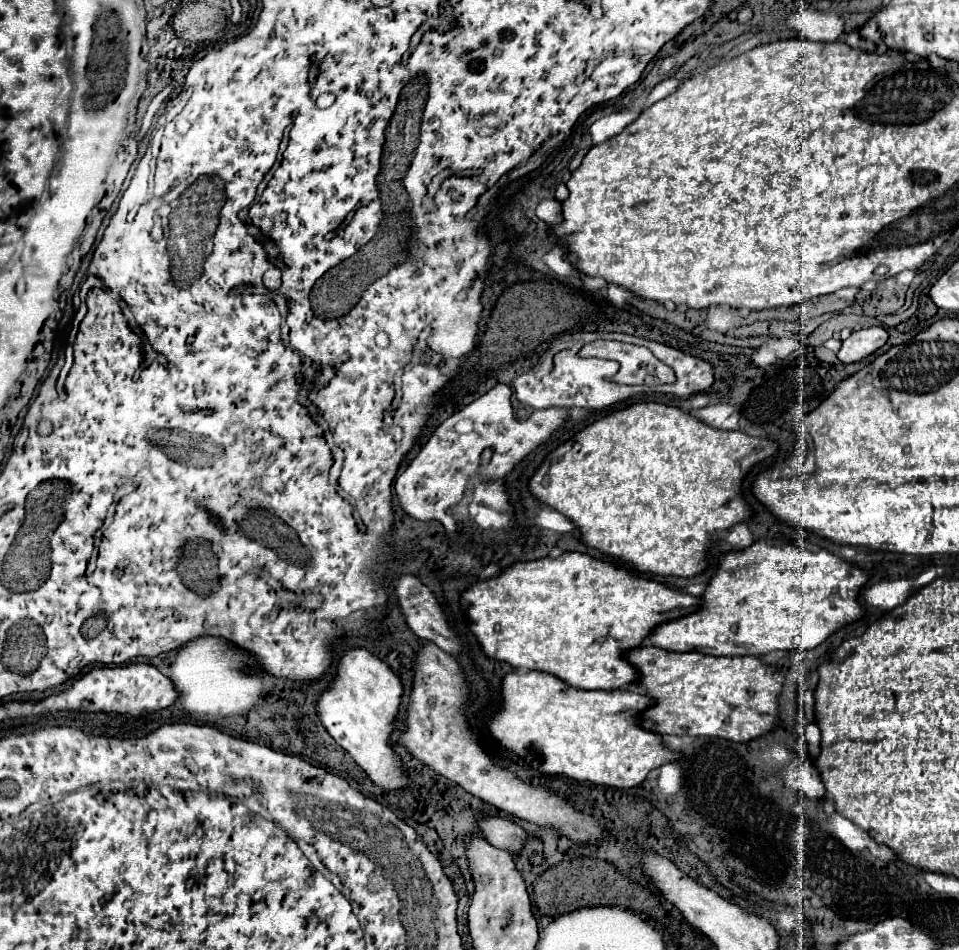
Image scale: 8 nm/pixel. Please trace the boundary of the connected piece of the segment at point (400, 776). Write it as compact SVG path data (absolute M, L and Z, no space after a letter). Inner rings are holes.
M350 647L342 657L338 657L334 679L316 699L316 713L326 731L354 757L368 777L384 789L410 787L390 745L392 723L400 707L400 697L402 683L390 667L364 647Z

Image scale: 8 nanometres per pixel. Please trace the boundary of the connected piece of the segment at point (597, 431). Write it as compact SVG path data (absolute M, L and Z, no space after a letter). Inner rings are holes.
M634 403L628 405L626 409L618 409L608 413L606 417L590 423L588 427L584 427L582 431L578 431L570 441L560 443L554 451L550 451L544 461L540 463L540 467L536 467L536 471L532 473L530 481L528 481L528 489L530 493L544 505L548 505L550 509L562 513L564 517L568 517L580 537L580 543L598 549L600 553L622 561L626 565L630 565L634 571L638 573L652 573L652 575L676 575L676 577L692 577L698 575L704 567L706 567L706 549L712 543L712 535L716 529L730 529L736 523L742 523L750 517L750 509L744 503L744 499L740 497L740 483L742 477L750 471L750 467L770 455L776 453L776 443L768 441L768 439L758 439L758 437L750 437L742 431L720 431L714 427L704 425L702 421L694 419L690 413L684 413L676 407L670 405L662 405L662 403Z

